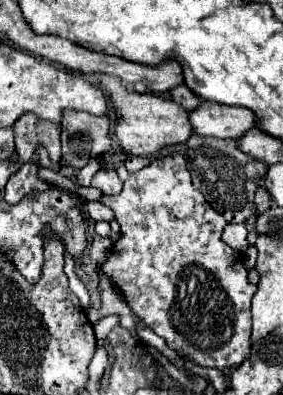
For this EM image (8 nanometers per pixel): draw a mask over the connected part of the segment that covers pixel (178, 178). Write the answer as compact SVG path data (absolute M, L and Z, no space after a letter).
M174 153L152 161L138 173L130 173L122 191L118 195L102 195L100 203L114 211L120 225L120 239L114 243L102 271L116 283L128 307L178 355L214 369L240 365L250 355L250 299L256 285L248 283L242 255L220 239L228 221L192 187L184 157Z

